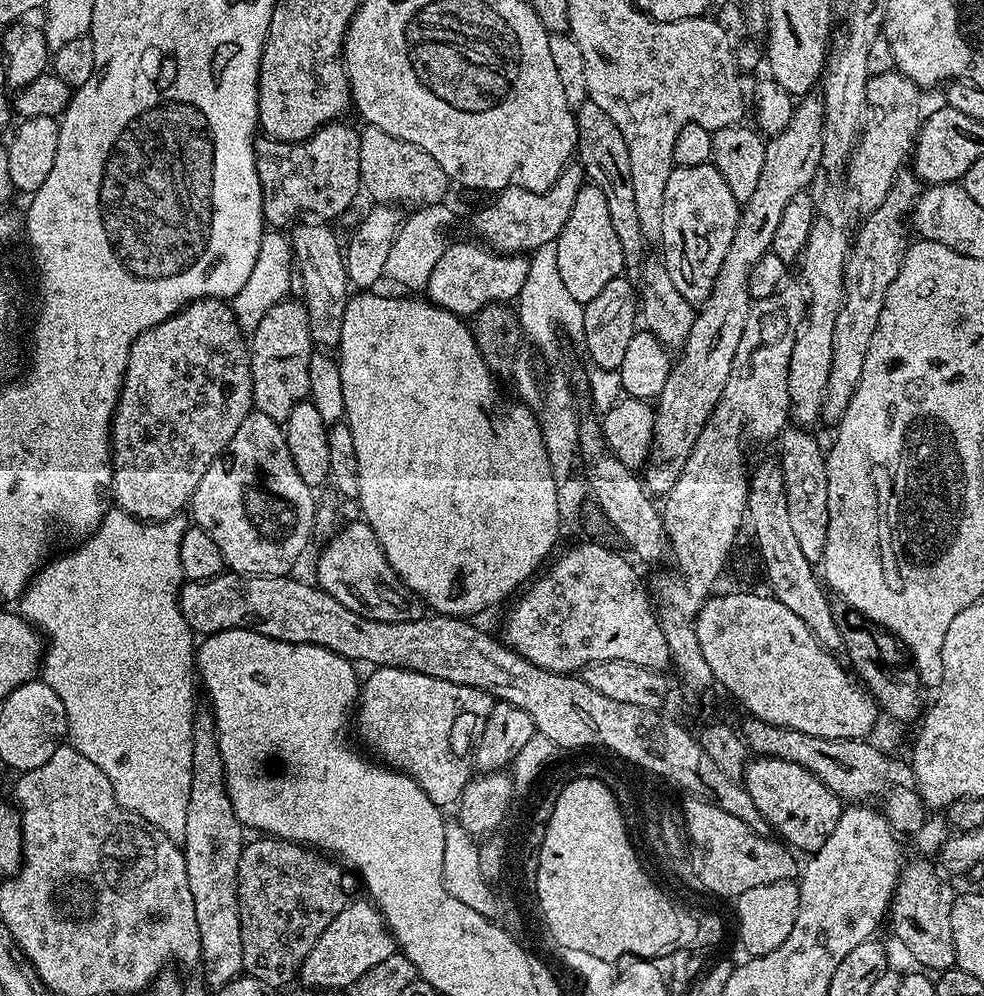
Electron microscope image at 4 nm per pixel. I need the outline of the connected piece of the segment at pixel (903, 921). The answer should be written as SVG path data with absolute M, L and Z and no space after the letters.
M920 860L916 868L905 867L901 871L900 879L896 882L896 890L892 893L890 924L892 920L892 928L896 931L897 938L904 943L905 950L921 964L917 965L921 969L939 974L953 967L956 962L954 933L950 931L950 910L954 906L957 893L952 892L951 886L943 880L945 877L938 871L937 865L933 864Z

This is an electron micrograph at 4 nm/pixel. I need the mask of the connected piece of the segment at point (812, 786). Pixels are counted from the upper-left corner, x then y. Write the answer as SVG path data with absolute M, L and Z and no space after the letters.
M775 760L770 762L770 766L776 770L772 786L774 796L770 802L758 805L758 810L768 819L769 829L781 841L787 842L793 849L801 848L804 854L818 851L826 838L834 834L834 826L838 826L842 802L822 781L814 778L810 770L785 760Z

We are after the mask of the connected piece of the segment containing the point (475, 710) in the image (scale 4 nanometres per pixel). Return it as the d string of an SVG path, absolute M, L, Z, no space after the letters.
M376 666L369 672L372 673L365 680L363 677L358 692L358 703L354 709L354 732L356 728L361 742L379 763L398 772L405 772L411 780L418 782L430 802L442 810L447 809L447 804L455 805L466 790L468 781L473 779L474 741L484 728L486 718L490 718L494 703L492 696L477 688L458 686L454 682L430 678L405 668Z

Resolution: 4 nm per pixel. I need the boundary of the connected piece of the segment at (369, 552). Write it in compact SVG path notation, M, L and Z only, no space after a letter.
M355 518L348 525L341 527L327 541L316 560L315 583L330 598L338 598L346 610L362 614L378 622L406 622L413 619L413 597L410 595L396 571L390 566L374 530L362 518Z

